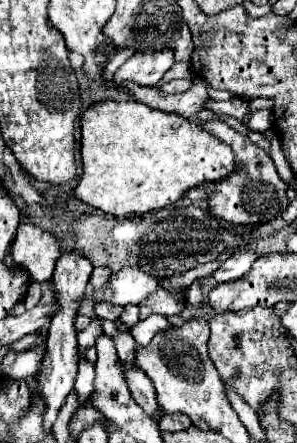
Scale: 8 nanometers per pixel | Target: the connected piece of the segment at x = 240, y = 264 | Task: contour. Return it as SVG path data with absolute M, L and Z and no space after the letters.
M247 250L247 252L233 254L229 260L225 260L225 262L221 264L221 268L213 274L213 278L215 278L217 282L233 282L233 280L239 280L243 274L247 274L247 272L251 270L251 264L253 264L255 260L259 260L261 256L265 256L265 254L261 254L261 252L257 252L257 250Z

